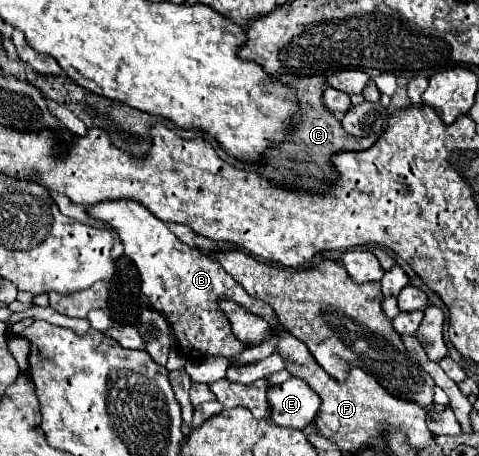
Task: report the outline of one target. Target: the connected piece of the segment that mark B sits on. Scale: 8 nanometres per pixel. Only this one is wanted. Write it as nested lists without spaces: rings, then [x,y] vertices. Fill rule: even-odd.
[[[126,198],[104,200],[92,204],[90,208],[86,208],[86,212],[90,218],[104,222],[118,234],[120,242],[124,244],[124,254],[136,264],[140,272],[142,292],[148,296],[152,308],[164,314],[170,322],[182,354],[186,350],[188,356],[236,356],[244,350],[244,346],[234,340],[226,316],[222,316],[222,312],[218,312],[218,304],[214,304],[214,300],[220,300],[220,296],[226,296],[238,306],[264,316],[264,320],[276,326],[278,320],[268,304],[262,304],[262,300],[254,300],[252,296],[248,296],[244,288],[240,288],[240,284],[230,274],[226,274],[224,268],[220,268],[218,262],[214,262],[208,254],[180,242],[166,228],[166,224],[140,202]]]

